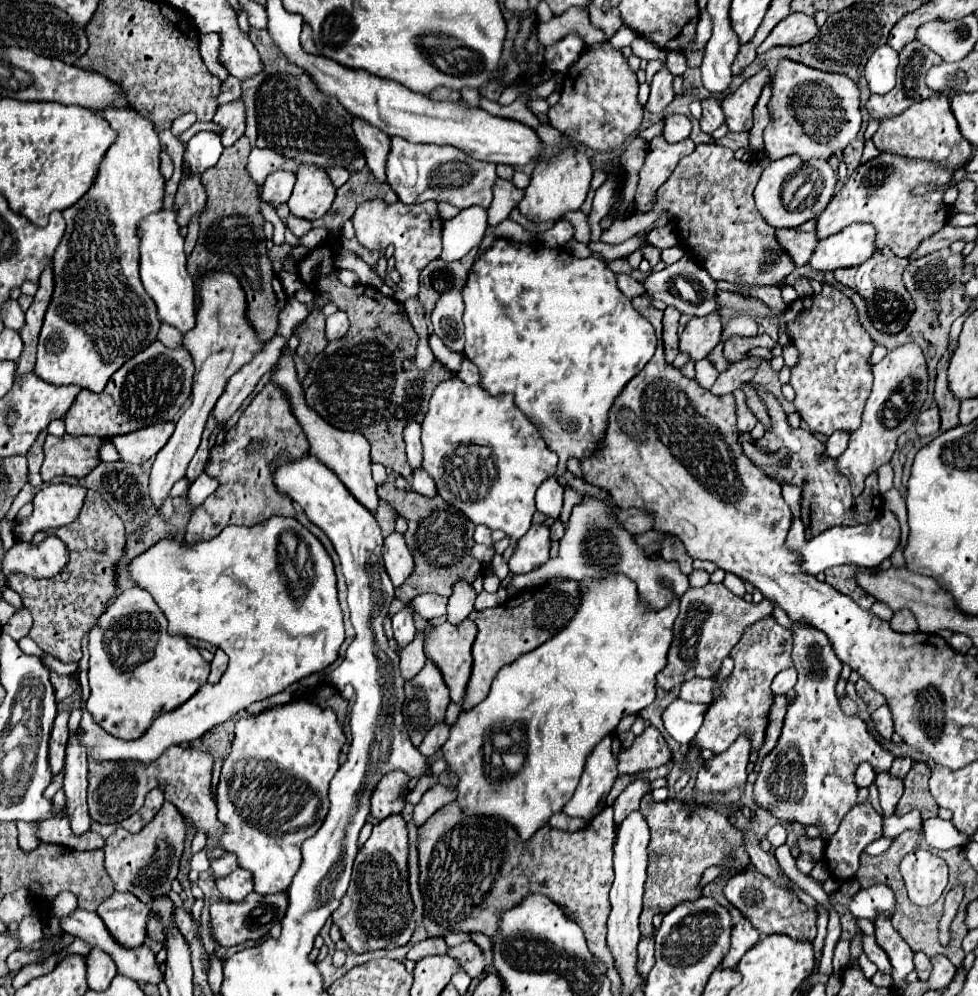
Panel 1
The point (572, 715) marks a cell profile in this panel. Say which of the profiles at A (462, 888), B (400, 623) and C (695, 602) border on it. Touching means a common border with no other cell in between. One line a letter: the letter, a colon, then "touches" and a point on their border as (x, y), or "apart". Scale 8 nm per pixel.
A: touches (498, 818)
B: apart
C: touches (670, 643)

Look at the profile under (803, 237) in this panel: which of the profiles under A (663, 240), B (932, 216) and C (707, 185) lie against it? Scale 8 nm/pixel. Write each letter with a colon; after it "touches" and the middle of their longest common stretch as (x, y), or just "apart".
A: apart
B: touches (816, 229)
C: touches (784, 248)

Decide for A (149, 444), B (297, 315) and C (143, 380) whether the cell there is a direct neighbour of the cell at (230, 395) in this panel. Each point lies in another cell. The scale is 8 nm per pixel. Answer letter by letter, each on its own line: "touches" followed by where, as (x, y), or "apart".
A: apart
B: touches (282, 338)
C: apart

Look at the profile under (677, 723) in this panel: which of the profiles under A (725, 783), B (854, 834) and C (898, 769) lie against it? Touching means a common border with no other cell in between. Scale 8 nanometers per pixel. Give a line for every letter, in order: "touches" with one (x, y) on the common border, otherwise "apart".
A: apart
B: apart
C: apart

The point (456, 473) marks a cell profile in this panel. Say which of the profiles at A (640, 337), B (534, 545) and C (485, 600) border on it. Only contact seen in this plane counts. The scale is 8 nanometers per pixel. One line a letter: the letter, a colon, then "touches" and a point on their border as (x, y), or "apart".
A: touches (529, 419)
B: touches (517, 540)
C: apart

